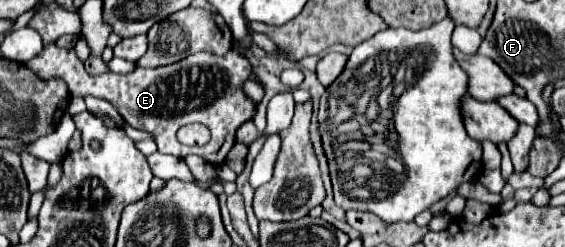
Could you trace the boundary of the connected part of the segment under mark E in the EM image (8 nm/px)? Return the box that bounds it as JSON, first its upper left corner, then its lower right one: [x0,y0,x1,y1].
[25,43,255,165]

